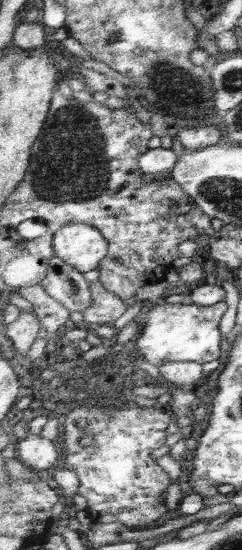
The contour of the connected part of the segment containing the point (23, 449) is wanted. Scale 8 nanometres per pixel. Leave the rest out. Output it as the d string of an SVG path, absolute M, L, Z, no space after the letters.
M30 434L18 441L16 447L19 460L34 470L47 469L51 471L55 468L56 461L60 459L56 443L40 434Z

